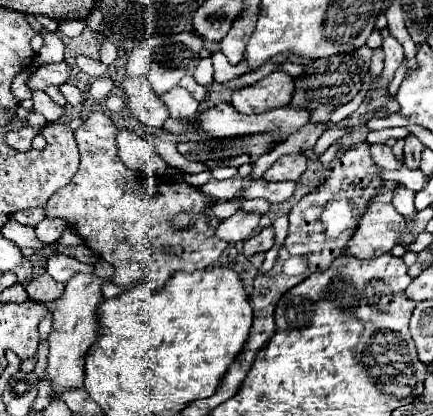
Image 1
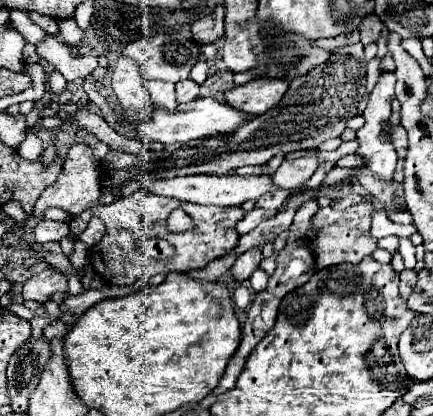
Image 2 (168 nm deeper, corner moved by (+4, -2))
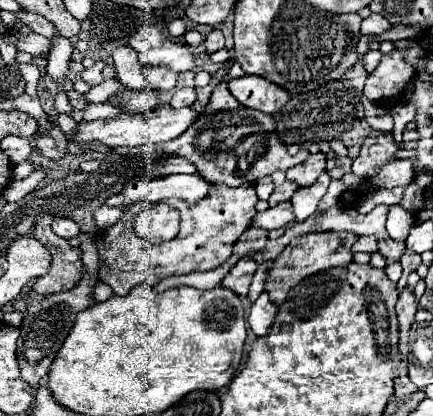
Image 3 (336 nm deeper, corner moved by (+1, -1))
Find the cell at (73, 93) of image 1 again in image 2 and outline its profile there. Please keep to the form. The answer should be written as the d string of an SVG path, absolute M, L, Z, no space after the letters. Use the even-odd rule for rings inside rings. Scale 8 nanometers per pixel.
M54 71L54 73L50 75L48 85L50 85L52 93L56 93L56 95L60 95L62 91L66 91L66 79L64 79L64 77L62 77L58 71Z

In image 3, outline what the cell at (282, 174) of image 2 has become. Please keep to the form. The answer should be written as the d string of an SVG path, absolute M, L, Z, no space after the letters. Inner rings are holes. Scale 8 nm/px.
M321 152L311 154L305 162L287 170L287 180L297 182L299 186L311 186L319 178L319 174L325 172L325 162L327 162L325 154L321 154Z

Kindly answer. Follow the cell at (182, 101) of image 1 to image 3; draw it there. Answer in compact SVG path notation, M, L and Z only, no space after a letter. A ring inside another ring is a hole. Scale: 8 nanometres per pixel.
M147 66L145 70L145 76L149 80L149 86L157 92L169 92L175 88L175 82L177 82L177 74L171 70L171 68L165 68L165 66Z

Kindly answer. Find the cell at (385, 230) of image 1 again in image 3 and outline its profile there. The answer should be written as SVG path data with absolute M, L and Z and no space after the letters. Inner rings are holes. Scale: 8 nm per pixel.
M321 232L321 234L307 234L307 236L299 236L293 238L291 244L279 254L279 258L269 266L267 270L267 280L265 280L265 292L269 294L269 300L277 306L281 306L287 298L287 292L301 282L303 278L321 272L325 268L333 268L333 266L347 266L353 260L351 254L351 246L357 242L359 236L351 234L351 232Z

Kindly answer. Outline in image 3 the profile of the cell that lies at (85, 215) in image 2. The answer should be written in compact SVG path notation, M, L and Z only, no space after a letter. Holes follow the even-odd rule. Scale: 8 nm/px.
M79 234L77 238L81 240L81 252L83 252L83 270L85 270L83 280L67 292L57 292L57 294L45 296L41 300L31 300L25 310L23 322L19 326L21 336L17 340L17 360L21 366L23 380L29 382L33 388L37 388L39 384L43 384L47 380L47 370L49 370L51 362L55 360L55 354L59 352L61 344L65 342L69 330L73 328L75 316L93 304L93 288L97 284L97 270L99 270L95 238L91 234Z

